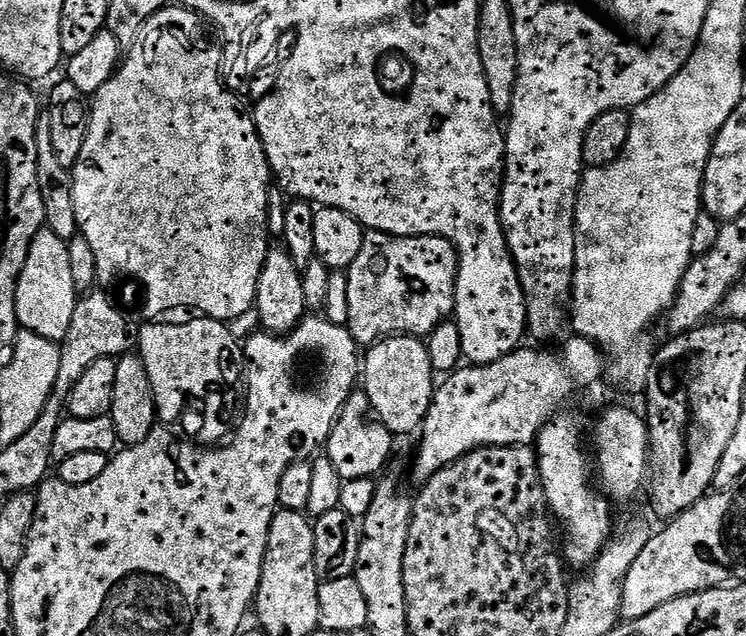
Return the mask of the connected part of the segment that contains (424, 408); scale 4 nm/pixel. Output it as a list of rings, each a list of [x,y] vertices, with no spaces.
[[[385,337],[367,352],[362,360],[362,388],[376,416],[394,436],[417,433],[423,427],[436,389],[427,345],[417,337]]]

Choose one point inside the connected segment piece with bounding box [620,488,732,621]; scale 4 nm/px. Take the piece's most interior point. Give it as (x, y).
(669, 567)

